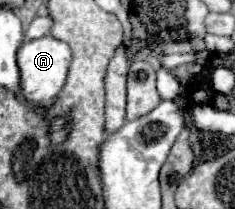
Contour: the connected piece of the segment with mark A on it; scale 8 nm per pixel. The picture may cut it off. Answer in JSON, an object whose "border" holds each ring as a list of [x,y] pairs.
{"border":[[[52,36],[24,42],[16,54],[18,68],[20,68],[20,96],[28,102],[50,104],[66,82],[70,58],[72,58],[72,52],[68,50],[68,44],[60,42]]]}

